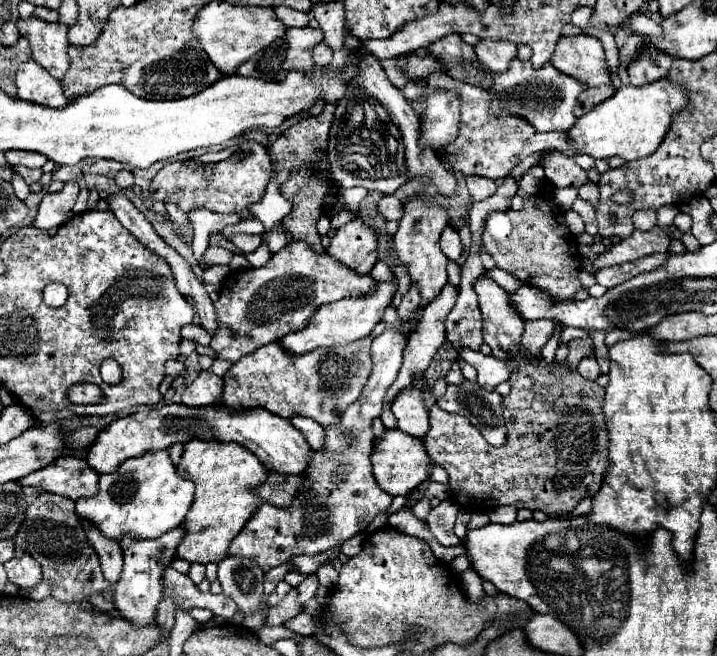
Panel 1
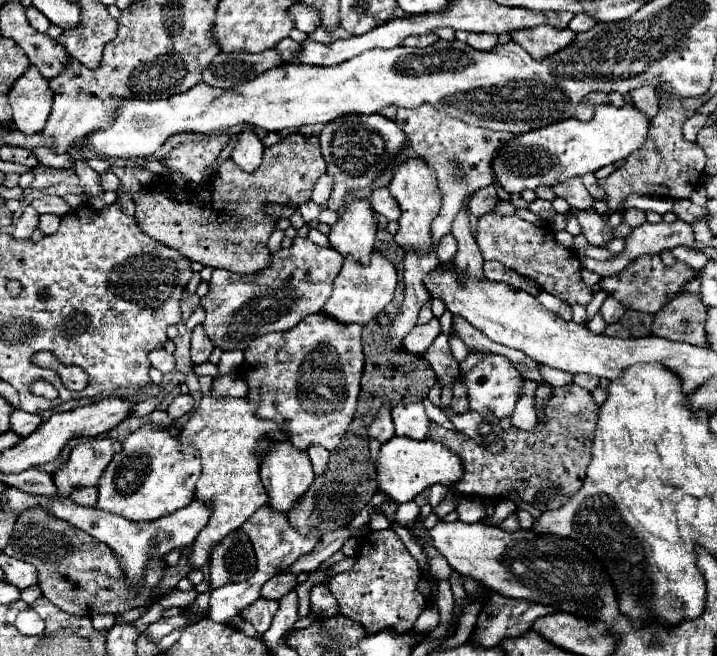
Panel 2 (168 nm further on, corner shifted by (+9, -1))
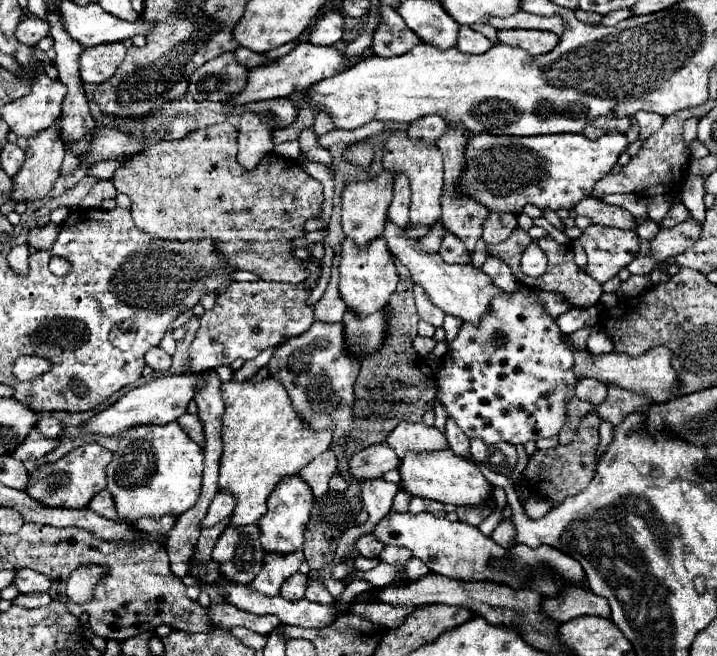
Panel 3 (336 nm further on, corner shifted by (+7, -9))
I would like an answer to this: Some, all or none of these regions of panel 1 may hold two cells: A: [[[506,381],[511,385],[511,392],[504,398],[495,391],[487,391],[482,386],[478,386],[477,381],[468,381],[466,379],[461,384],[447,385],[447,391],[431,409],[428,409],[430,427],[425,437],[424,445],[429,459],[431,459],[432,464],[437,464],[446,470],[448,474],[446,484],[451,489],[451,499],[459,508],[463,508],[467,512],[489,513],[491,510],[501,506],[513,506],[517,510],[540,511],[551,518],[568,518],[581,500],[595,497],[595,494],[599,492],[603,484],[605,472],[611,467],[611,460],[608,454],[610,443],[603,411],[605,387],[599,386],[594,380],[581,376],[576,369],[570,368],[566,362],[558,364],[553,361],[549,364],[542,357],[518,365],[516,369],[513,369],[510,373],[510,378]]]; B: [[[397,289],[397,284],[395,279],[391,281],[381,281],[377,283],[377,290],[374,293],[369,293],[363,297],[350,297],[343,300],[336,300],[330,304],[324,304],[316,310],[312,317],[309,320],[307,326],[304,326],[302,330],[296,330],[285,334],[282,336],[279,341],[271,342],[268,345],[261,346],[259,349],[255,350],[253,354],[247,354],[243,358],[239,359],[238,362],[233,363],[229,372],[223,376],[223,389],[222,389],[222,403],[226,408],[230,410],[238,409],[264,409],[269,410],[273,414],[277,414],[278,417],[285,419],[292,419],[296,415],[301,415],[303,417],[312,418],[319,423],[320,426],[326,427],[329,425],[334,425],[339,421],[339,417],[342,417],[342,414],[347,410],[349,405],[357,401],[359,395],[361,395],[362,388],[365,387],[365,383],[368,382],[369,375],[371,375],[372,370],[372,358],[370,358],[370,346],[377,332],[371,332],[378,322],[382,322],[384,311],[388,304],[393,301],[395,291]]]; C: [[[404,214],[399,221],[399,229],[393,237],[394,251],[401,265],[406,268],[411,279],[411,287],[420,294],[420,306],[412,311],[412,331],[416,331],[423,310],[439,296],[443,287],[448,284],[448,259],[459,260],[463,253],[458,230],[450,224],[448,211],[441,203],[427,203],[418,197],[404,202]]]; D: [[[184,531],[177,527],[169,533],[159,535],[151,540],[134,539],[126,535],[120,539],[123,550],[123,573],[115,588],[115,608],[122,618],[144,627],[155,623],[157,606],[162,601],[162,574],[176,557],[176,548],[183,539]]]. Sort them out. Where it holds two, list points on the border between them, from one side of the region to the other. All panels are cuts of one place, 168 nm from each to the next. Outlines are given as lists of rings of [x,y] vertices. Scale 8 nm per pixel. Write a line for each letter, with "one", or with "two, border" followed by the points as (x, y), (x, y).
A: two, border (502, 398), (505, 440), (495, 446), (487, 442), (463, 415), (445, 411), (437, 403)
B: two, border (371, 332), (351, 343), (318, 347), (300, 355), (286, 353), (278, 341)
C: two, border (449, 222), (439, 237), (440, 250), (448, 258)
D: one

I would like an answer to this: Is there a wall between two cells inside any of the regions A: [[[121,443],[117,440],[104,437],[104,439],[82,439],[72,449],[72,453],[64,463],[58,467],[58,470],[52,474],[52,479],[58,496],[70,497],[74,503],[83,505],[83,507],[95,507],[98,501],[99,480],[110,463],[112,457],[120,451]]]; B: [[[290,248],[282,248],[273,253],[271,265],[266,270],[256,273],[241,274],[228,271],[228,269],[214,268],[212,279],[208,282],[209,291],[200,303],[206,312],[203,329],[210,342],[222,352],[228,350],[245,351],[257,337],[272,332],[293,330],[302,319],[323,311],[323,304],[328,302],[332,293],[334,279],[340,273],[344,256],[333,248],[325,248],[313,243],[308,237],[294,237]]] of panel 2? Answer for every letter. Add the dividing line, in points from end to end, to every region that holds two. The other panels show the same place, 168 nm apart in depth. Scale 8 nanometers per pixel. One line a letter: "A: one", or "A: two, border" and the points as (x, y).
A: two, border (96, 487), (78, 487), (70, 496)
B: one

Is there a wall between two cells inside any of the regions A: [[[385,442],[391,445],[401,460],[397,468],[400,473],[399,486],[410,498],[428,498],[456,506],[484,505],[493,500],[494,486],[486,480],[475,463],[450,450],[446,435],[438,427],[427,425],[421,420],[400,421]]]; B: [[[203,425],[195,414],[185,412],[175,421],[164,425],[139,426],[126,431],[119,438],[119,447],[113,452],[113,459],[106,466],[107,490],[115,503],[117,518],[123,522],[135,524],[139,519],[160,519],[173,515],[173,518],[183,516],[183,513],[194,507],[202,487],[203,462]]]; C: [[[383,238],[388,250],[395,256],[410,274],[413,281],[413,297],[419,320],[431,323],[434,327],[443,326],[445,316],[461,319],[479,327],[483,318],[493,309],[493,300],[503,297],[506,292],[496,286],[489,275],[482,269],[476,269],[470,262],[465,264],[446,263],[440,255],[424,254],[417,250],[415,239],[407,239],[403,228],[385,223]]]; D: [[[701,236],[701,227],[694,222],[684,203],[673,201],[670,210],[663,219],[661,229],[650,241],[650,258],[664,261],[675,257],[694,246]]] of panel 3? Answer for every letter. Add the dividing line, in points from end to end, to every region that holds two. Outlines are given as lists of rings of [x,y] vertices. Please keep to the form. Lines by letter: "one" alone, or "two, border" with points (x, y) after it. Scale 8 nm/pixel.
A: two, border (448, 448), (423, 450), (421, 452), (409, 450), (400, 459)
B: two, border (176, 422), (189, 435), (202, 446)
C: two, border (413, 284), (419, 284), (427, 295), (428, 300), (445, 315)
D: two, border (690, 216), (673, 226), (661, 228)

